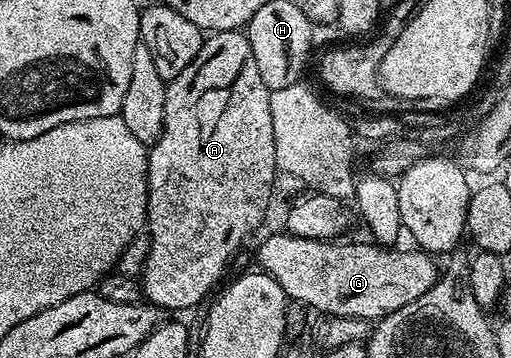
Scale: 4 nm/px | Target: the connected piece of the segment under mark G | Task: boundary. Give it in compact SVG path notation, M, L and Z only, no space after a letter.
M287 233L281 235L272 235L260 247L260 263L259 266L270 277L274 277L274 281L278 281L278 285L282 285L285 295L289 300L300 303L305 303L308 307L313 307L316 313L321 316L336 316L338 318L354 318L363 319L367 321L379 321L390 313L394 313L398 309L402 309L402 305L410 305L410 301L418 301L418 297L422 297L422 293L426 293L435 285L437 279L440 278L442 271L441 268L436 268L436 263L431 254L427 251L419 249L411 249L412 251L392 251L396 249L389 249L384 245L377 245L375 242L367 241L368 243L340 243L344 241L325 241L322 239L307 239L306 237L294 237Z

